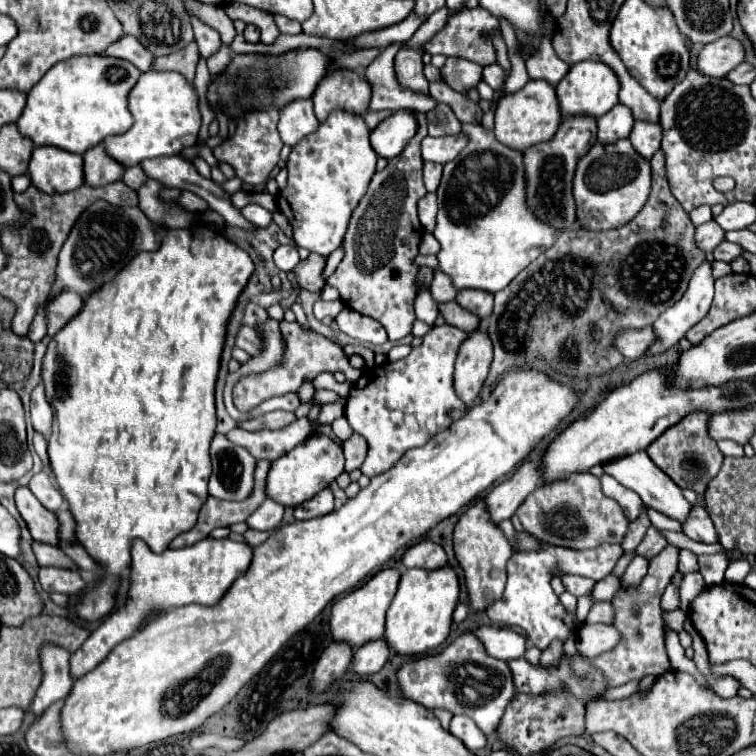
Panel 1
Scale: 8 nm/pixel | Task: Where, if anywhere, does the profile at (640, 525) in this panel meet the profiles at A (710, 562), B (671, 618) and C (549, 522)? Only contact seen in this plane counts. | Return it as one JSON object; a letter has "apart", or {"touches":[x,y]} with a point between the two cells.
{"A":"apart","B":"apart","C":{"touches":[626,532]}}

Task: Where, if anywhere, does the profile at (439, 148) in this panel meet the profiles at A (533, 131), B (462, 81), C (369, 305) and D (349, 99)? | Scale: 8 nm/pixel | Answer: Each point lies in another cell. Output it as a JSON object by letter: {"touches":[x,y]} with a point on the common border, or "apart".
{"A":"apart","B":"apart","C":{"touches":[419,149]},"D":"apart"}

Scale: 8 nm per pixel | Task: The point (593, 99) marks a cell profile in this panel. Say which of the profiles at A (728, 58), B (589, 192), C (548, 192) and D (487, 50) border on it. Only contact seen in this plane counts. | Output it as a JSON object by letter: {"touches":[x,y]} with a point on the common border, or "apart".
{"A":"apart","B":"apart","C":{"touches":[580,114]},"D":"apart"}

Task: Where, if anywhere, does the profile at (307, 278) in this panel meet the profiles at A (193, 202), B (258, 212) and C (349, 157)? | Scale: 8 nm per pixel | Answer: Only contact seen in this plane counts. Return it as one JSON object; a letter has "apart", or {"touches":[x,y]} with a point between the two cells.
{"A":"apart","B":"apart","C":{"touches":[318,253]}}

